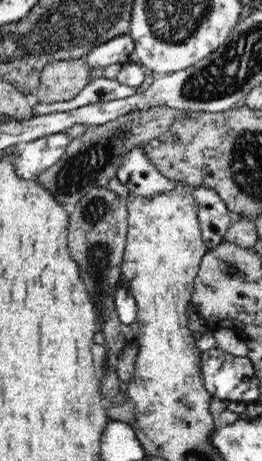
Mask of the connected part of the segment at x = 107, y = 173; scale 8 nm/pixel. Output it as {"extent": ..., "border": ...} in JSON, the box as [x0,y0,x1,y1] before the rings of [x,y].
{"extent":[37,106,189,209],"border":[[[156,106],[135,109],[100,125],[87,126],[85,133],[70,139],[63,156],[53,166],[38,174],[37,180],[53,195],[53,198],[67,209],[73,208],[83,195],[93,188],[107,189],[109,180],[115,178],[123,164],[123,156],[137,146],[147,146],[150,140],[160,137],[173,126],[175,118],[187,116],[189,111],[177,110],[170,106]]]}

